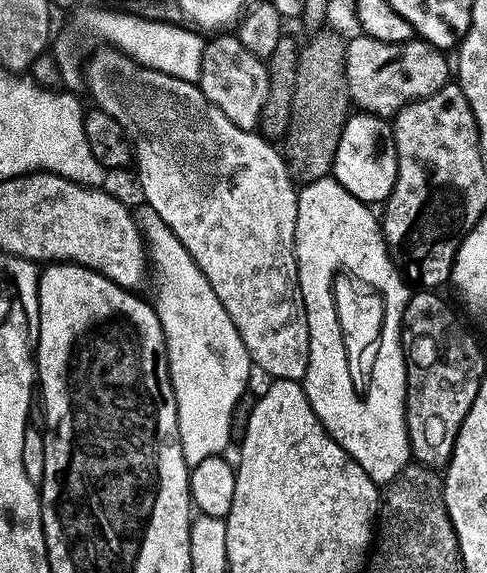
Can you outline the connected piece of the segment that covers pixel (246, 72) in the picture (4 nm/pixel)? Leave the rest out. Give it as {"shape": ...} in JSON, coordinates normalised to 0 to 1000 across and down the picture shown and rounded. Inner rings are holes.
{"shape":[[[466,59],[435,61],[441,65],[419,75],[405,145],[427,178],[446,185],[446,192],[454,192],[454,199],[462,199],[478,220],[495,220],[495,227],[520,230],[532,222],[536,192],[552,171],[548,115],[542,106],[511,94],[503,80],[495,80],[489,61],[458,61]]]}

